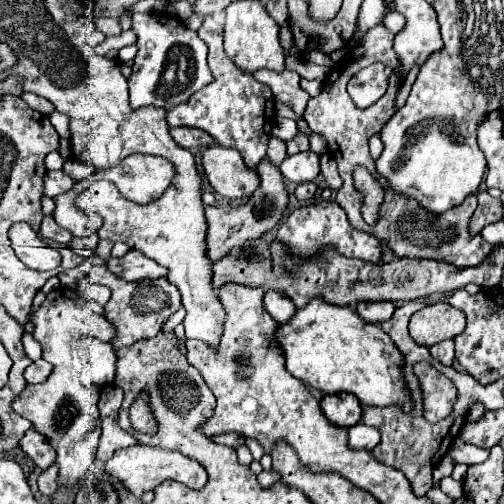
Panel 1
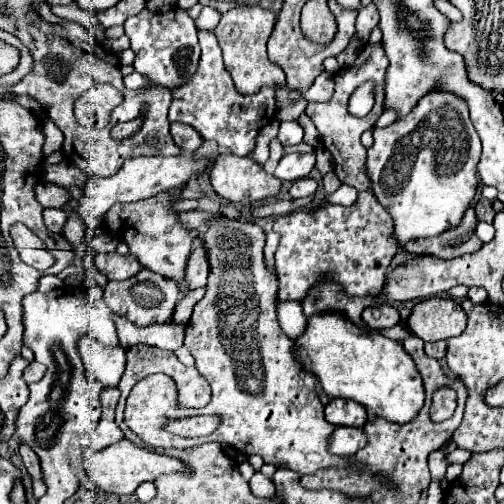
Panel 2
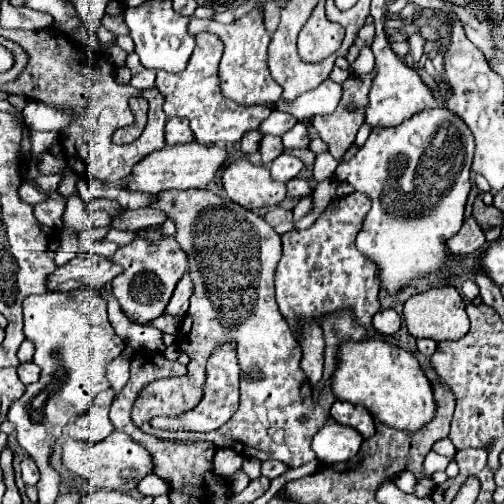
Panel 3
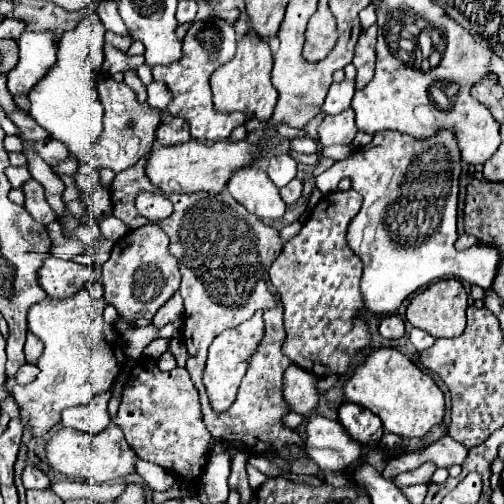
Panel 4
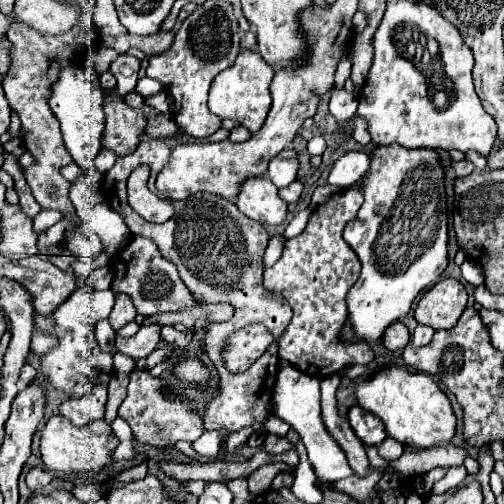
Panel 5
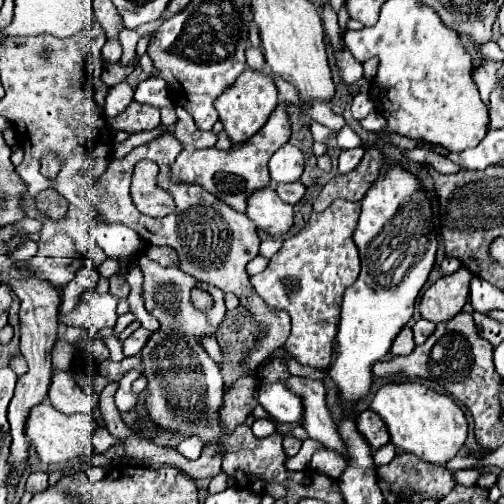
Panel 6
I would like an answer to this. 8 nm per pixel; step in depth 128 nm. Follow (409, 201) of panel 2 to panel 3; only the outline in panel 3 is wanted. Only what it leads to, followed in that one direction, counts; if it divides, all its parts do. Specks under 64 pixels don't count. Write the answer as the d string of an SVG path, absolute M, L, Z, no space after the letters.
M426 108L404 120L400 126L372 128L372 134L358 154L336 168L334 176L339 182L348 182L358 192L372 198L372 208L366 216L362 232L356 238L356 246L378 264L380 282L390 294L398 292L404 282L430 274L444 264L466 264L466 260L452 256L448 248L444 248L444 240L452 238L462 228L464 206L472 188L470 164L474 158L474 148L474 136L458 114L450 112L448 108Z

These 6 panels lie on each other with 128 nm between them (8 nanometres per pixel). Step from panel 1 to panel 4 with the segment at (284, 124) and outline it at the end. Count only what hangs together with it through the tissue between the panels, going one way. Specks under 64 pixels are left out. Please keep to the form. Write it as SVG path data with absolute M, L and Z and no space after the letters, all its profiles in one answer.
M300 136L300 138L290 140L290 148L296 152L302 152L302 154L314 154L314 152L318 152L318 142L308 136Z

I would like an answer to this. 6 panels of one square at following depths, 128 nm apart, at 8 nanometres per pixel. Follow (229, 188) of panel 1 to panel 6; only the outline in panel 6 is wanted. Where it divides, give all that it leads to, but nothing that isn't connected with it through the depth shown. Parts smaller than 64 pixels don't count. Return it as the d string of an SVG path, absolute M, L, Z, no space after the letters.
M264 186L254 190L246 202L246 216L264 232L278 238L284 236L292 226L292 206L282 202L274 188Z

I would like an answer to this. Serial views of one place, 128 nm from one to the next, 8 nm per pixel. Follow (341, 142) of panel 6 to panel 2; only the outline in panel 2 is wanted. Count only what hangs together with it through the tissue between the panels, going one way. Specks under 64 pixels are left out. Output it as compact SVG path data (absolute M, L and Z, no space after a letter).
M322 72L314 84L302 92L302 96L308 100L308 102L318 102L318 100L324 100L332 94L332 76L328 72Z

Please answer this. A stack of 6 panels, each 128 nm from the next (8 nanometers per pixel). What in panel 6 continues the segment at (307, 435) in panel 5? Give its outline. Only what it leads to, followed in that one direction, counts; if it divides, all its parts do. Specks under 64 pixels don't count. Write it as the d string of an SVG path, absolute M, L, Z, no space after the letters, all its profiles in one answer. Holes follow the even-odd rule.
M284 382L262 384L260 404L278 422L302 424L302 414L304 414L302 398L296 392L292 392ZM324 446L314 452L312 462L310 462L310 468L312 468L312 470L316 470L316 472L320 472L320 474L324 474L324 476L330 476L330 478L334 478L334 480L338 480L338 478L344 474L346 466L348 466L348 464L346 464L346 460L344 460L342 454L334 452L334 450L328 450L328 448L324 448Z

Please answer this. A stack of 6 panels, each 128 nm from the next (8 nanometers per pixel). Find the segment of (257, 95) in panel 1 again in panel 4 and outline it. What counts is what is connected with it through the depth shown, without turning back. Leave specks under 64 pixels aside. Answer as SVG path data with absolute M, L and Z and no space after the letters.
M210 18L210 20L198 20L192 24L184 38L184 56L180 62L170 64L170 66L154 66L152 76L154 80L160 80L168 86L172 92L172 100L168 102L166 112L172 116L180 116L190 122L190 134L194 140L210 140L210 142L220 142L228 140L230 132L242 124L246 124L250 118L232 118L230 114L216 112L214 102L212 102L212 92L210 90L210 74L224 62L228 62L234 52L236 52L236 34L232 24L220 20L220 18Z

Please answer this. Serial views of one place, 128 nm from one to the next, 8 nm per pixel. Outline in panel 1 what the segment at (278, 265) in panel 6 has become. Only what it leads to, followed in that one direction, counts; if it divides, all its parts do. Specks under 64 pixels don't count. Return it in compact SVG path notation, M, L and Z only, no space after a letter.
M318 202L318 204L306 204L294 212L290 212L290 216L278 226L278 234L276 238L280 242L284 242L288 246L288 250L294 256L314 256L322 250L322 246L326 244L334 244L336 250L344 256L350 258L362 258L362 260L370 260L370 262L378 262L380 260L380 252L382 252L382 242L376 240L374 236L360 232L356 228L350 226L346 212L336 204L336 202Z

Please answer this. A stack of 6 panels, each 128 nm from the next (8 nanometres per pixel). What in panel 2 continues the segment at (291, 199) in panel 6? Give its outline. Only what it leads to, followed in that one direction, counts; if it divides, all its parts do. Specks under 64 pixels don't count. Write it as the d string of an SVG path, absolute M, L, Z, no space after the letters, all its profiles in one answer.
M302 178L302 180L296 180L292 186L290 186L290 196L292 198L304 198L304 196L312 196L316 192L316 182L312 178Z

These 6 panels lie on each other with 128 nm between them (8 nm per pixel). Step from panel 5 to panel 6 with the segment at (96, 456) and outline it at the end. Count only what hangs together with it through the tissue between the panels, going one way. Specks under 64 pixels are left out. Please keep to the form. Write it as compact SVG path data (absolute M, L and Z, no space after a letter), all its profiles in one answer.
M38 404L36 408L32 408L30 416L28 416L28 428L26 428L26 436L28 440L36 446L38 456L42 458L42 462L46 464L64 464L70 462L74 458L84 456L86 452L92 454L92 434L98 428L98 420L94 416L88 414L72 414L72 416L64 416L62 412L56 412L56 408L52 408L52 404Z

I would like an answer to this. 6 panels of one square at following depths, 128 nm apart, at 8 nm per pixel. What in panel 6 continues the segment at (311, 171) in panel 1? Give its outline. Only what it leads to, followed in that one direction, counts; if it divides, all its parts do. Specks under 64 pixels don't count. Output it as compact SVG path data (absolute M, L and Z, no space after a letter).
M284 144L278 152L272 154L268 162L268 170L274 184L296 182L304 170L304 154L296 146Z

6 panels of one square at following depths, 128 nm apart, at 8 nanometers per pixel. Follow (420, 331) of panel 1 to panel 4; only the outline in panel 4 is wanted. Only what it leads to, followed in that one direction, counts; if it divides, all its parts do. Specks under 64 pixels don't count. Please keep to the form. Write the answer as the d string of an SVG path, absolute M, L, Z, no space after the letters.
M440 280L436 284L430 284L410 300L406 318L414 328L420 328L434 338L456 338L464 332L466 326L466 300L468 296L460 280Z

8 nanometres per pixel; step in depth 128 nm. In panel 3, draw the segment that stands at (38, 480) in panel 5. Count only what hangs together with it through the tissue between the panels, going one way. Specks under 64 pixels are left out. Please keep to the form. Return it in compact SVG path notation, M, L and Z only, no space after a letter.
M24 458L22 460L22 478L24 478L26 486L36 486L36 482L38 482L38 468L36 468L32 458Z

